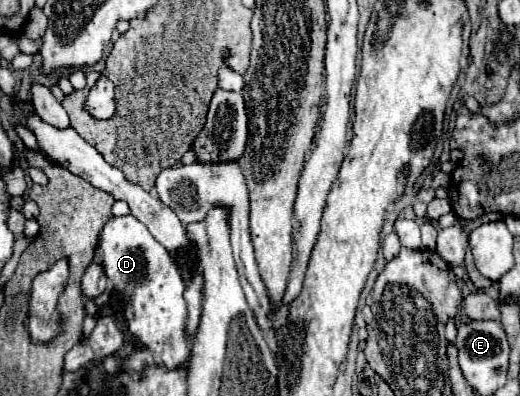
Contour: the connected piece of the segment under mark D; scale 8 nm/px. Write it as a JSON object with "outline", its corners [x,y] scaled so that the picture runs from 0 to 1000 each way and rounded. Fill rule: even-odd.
{"outline":[[[256,543],[210,553],[210,563],[194,578],[187,629],[194,639],[190,659],[206,705],[213,710],[221,740],[240,760],[244,831],[267,861],[267,876],[237,907],[237,932],[256,942],[267,922],[267,902],[290,907],[290,891],[306,891],[306,912],[325,932],[360,917],[367,876],[356,851],[356,715],[321,629],[294,604],[287,578]]]}

